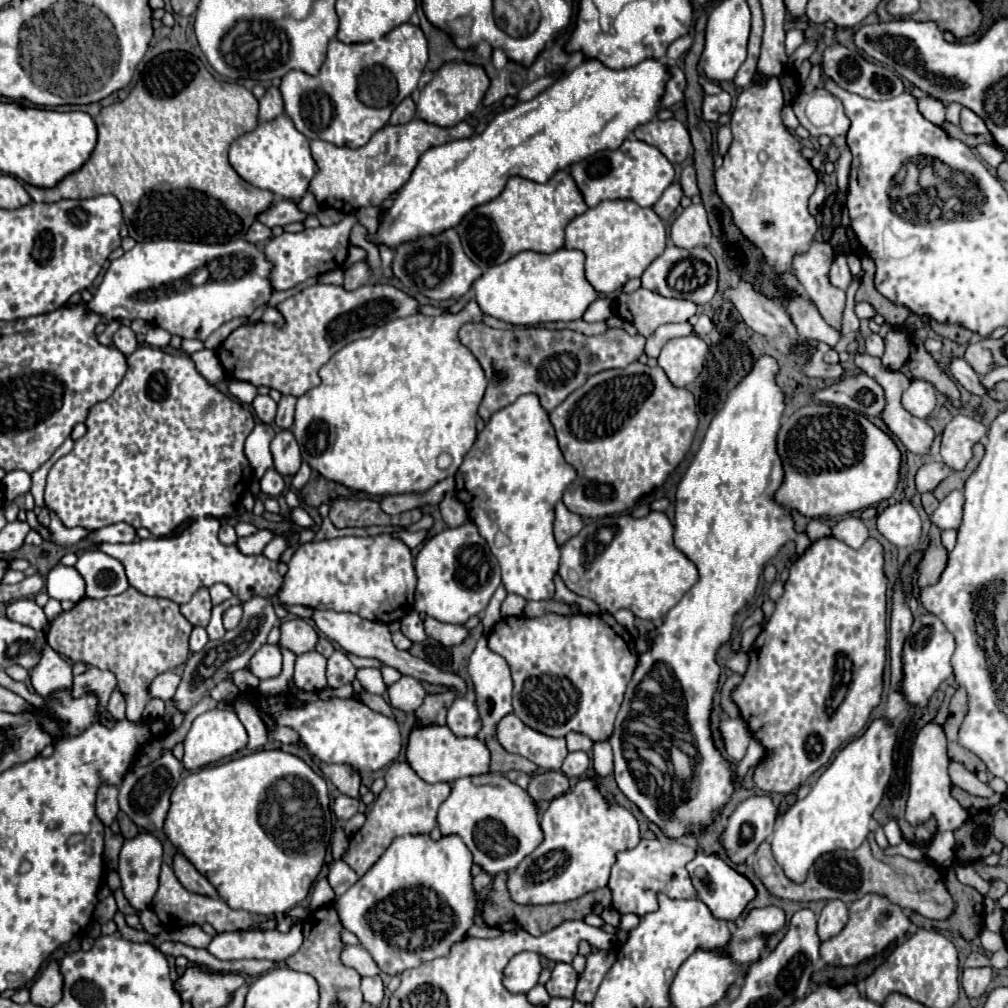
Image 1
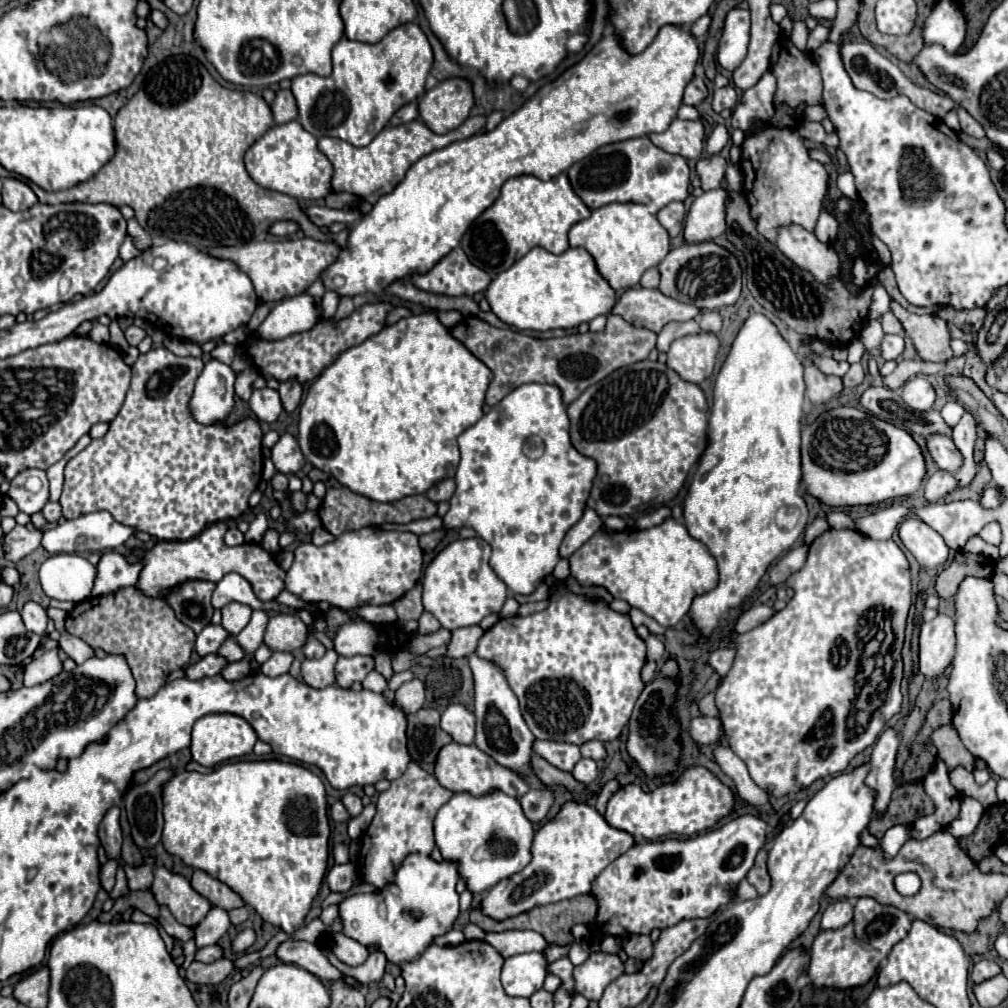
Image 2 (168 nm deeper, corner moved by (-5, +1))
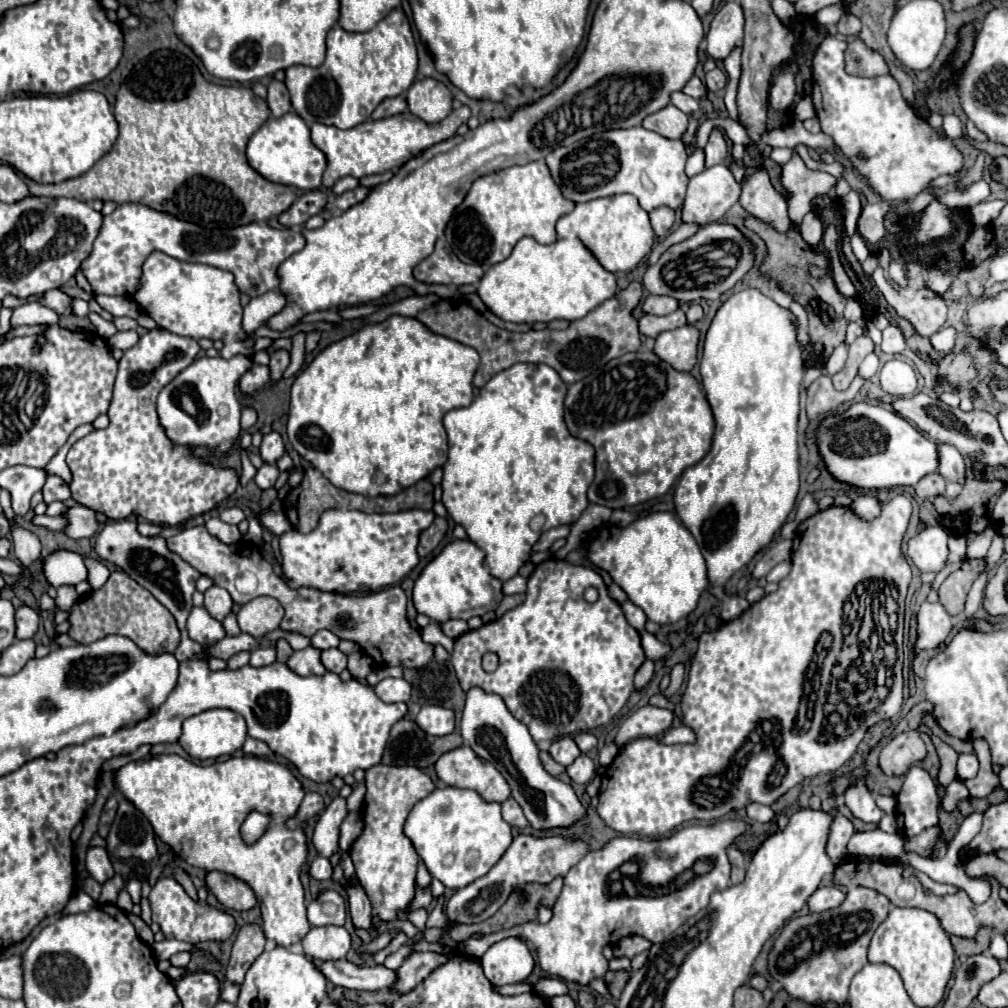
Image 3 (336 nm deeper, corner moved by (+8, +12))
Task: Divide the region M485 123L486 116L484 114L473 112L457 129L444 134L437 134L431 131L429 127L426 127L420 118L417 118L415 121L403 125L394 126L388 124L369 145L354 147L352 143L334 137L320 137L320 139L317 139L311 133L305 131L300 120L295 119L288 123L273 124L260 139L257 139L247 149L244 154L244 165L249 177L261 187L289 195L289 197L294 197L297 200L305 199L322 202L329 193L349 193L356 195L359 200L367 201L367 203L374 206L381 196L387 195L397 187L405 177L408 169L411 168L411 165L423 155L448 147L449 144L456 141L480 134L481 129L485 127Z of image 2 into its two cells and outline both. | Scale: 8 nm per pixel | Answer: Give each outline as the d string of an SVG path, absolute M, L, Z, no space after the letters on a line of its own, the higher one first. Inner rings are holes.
M473 112L457 129L444 134L437 134L426 127L420 118L417 118L415 121L403 125L386 125L375 139L365 147L354 147L352 143L347 143L343 139L320 137L318 149L325 154L333 167L332 192L356 195L359 200L367 201L374 206L381 196L387 195L397 187L411 165L423 155L448 147L449 144L456 141L480 134L485 123L486 116L484 114Z
M300 120L273 124L244 154L244 165L249 177L270 191L277 191L297 200L322 202L332 193L333 167L318 149L318 139L305 131Z

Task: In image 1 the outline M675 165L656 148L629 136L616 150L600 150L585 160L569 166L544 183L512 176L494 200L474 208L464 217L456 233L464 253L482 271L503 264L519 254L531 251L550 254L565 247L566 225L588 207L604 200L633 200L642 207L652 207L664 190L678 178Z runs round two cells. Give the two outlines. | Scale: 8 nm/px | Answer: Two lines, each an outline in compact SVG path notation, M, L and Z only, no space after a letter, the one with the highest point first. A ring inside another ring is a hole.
M629 136L616 150L600 150L585 160L569 166L576 186L587 206L593 207L604 200L633 200L642 207L652 207L664 190L678 178L675 165L656 148Z
M567 169L544 183L512 176L499 196L470 211L455 230L465 255L482 271L487 271L520 252L550 254L565 247L566 225L588 207Z

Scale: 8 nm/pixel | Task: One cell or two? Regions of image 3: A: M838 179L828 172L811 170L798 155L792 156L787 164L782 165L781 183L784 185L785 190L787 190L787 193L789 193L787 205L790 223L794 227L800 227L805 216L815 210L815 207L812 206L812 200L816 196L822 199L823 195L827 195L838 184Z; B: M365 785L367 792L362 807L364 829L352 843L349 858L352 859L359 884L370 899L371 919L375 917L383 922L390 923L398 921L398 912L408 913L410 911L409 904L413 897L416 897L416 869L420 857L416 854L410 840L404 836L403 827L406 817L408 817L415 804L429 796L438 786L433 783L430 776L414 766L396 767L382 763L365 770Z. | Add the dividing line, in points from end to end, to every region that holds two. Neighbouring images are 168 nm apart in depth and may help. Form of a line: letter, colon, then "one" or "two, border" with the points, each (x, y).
A: one
B: one

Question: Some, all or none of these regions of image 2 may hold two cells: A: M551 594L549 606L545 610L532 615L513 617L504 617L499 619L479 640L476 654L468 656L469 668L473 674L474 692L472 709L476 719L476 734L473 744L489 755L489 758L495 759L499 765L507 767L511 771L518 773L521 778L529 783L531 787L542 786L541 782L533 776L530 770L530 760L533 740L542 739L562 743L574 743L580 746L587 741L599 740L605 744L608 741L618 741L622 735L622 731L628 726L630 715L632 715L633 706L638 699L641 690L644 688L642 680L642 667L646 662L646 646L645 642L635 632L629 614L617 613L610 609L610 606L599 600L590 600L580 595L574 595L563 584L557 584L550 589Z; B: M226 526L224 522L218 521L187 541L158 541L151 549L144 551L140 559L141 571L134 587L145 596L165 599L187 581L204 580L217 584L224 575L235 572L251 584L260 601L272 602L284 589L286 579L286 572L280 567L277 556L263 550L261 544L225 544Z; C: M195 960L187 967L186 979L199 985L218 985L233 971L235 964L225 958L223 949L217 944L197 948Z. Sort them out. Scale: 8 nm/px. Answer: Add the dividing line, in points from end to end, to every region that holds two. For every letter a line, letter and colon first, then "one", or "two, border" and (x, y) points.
A: two, border (475, 654), (494, 661), (504, 672), (506, 681), (518, 700), (522, 718), (535, 738)
B: one
C: two, border (223, 957), (211, 962), (195, 960)

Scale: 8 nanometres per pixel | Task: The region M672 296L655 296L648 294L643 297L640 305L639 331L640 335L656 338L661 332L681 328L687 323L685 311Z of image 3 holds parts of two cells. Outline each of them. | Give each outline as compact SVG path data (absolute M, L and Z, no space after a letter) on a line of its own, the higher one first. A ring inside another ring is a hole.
M648 294L643 297L640 305L640 312L656 316L672 314L680 306L676 298L672 296L655 296Z
M680 307L672 314L665 316L656 316L642 313L638 316L639 319L639 331L640 335L651 338L656 338L661 332L667 332L667 330L674 330L675 328L681 328L687 323L687 317L685 311Z

